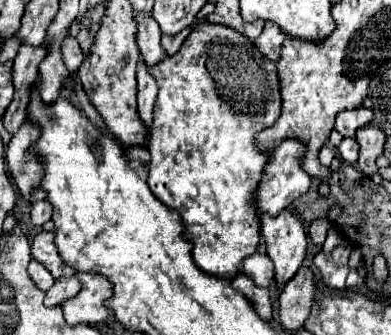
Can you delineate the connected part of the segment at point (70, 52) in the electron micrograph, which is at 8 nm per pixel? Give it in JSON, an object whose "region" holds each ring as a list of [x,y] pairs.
{"region":[[[67,36],[67,38],[63,40],[61,52],[63,52],[63,60],[65,60],[67,70],[71,70],[71,72],[75,74],[75,72],[77,72],[77,68],[81,66],[81,62],[83,62],[83,58],[85,58],[85,54],[83,54],[83,52],[81,52],[81,48],[79,48],[79,42],[77,42],[75,38]]]}

